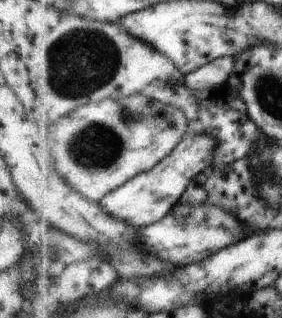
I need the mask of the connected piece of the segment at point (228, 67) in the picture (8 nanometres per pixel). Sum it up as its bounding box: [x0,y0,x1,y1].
[187,57,234,94]

